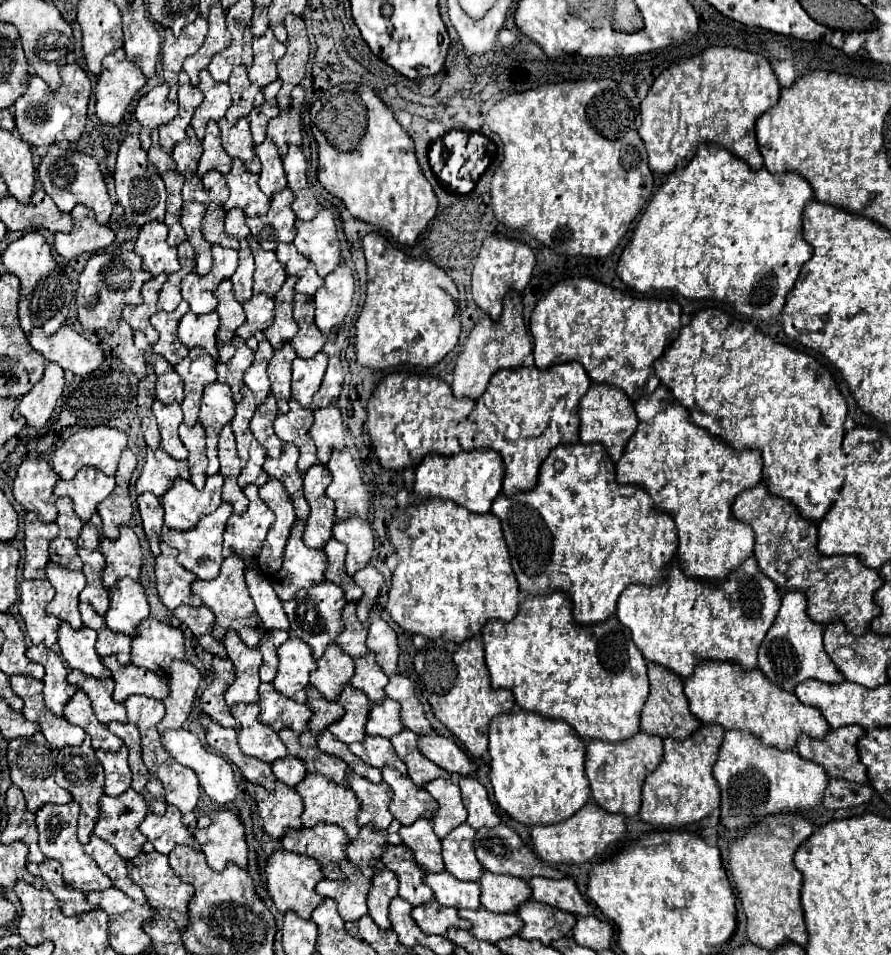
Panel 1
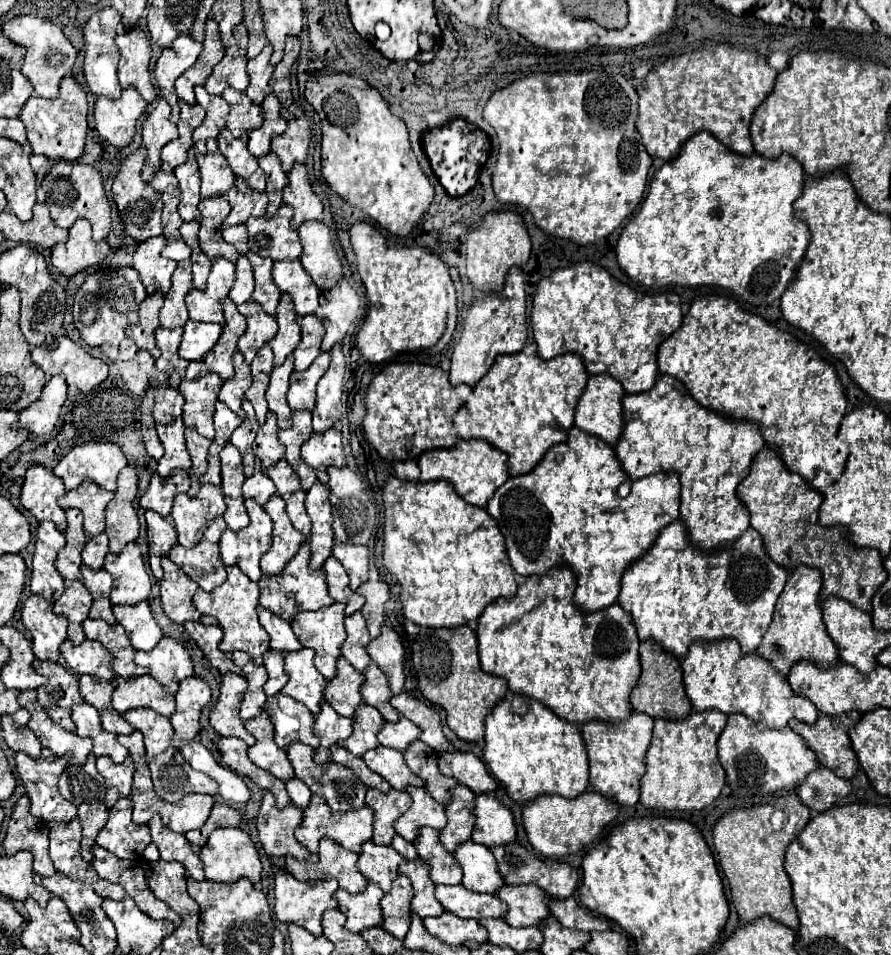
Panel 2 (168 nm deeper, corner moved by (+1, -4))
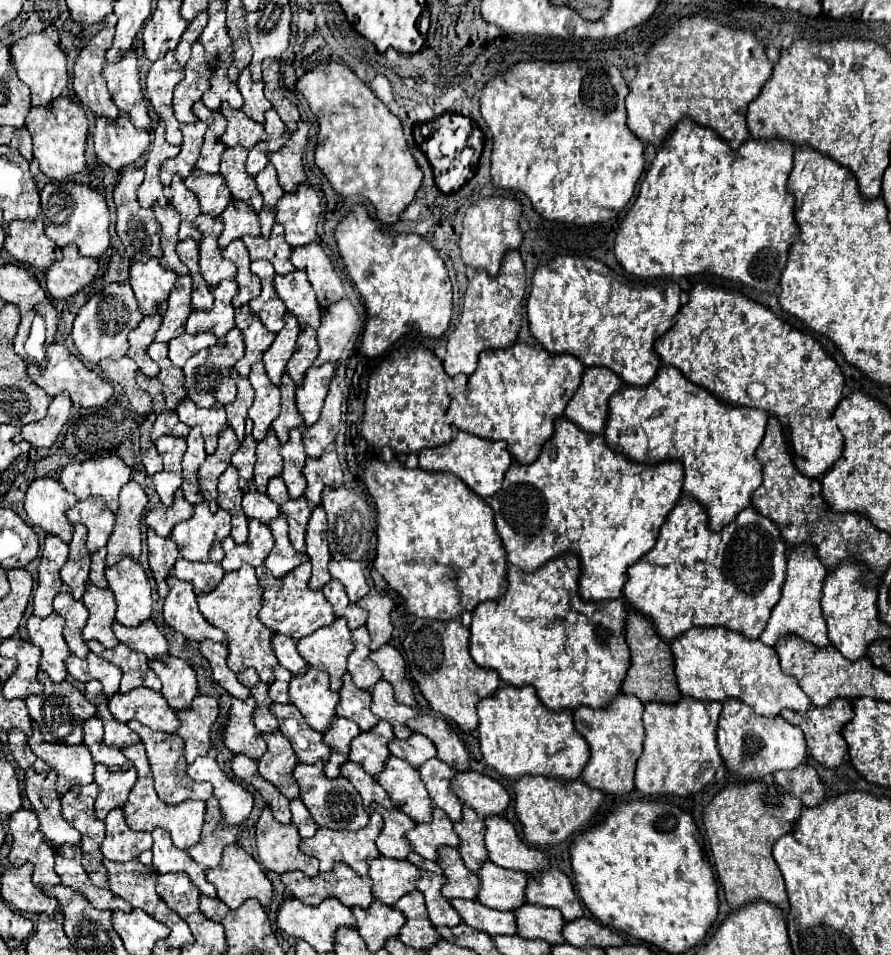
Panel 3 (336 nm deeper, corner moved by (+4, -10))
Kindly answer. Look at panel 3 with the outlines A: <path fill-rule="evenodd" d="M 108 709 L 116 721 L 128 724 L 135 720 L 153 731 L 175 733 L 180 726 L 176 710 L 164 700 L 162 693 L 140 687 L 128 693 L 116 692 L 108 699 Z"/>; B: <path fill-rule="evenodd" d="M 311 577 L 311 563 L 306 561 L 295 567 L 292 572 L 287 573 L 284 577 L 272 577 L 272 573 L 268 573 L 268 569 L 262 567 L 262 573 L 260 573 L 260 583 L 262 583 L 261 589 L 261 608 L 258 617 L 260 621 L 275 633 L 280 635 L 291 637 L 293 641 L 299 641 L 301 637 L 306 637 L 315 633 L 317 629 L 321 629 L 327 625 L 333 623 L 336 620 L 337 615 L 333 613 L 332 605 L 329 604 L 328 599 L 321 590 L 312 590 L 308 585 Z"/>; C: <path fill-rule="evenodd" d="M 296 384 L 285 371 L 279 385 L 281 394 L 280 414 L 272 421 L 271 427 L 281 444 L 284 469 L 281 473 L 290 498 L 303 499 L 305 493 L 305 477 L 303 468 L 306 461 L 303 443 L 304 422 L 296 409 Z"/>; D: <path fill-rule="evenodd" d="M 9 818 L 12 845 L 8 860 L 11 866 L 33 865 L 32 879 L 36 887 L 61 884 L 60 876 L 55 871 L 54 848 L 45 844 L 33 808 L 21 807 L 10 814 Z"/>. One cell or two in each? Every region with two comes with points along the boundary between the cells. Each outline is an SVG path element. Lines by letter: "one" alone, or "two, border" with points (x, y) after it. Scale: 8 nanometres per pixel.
A: one
B: one
C: two, border (302, 428), (293, 427), (288, 432), (287, 441), (281, 445)
D: one

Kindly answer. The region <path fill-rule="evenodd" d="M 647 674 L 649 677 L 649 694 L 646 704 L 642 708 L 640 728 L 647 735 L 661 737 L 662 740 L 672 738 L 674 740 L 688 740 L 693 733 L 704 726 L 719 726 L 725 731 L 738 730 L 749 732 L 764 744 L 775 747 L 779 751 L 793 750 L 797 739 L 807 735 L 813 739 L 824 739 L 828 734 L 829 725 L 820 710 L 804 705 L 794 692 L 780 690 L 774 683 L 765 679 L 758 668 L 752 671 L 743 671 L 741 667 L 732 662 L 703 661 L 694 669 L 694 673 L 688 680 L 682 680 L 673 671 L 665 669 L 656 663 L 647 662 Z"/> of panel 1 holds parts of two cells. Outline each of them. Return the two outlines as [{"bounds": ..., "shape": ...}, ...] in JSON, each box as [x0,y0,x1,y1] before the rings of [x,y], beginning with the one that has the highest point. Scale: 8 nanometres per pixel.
[{"bounds":[683,661,830,751],"shape":[[[703,661],[695,667],[688,680],[683,680],[683,690],[692,715],[704,726],[749,732],[764,746],[775,747],[779,751],[793,750],[797,739],[803,735],[824,739],[830,729],[820,710],[804,705],[794,692],[780,690],[765,679],[758,668],[743,671],[732,662]]]},{"bounds":[641,662,703,741],"shape":[[[647,662],[647,674],[649,677],[649,694],[646,704],[642,708],[641,730],[647,735],[661,737],[662,740],[667,738],[678,741],[688,740],[693,733],[699,731],[703,723],[692,715],[689,709],[689,703],[683,690],[683,680],[673,671],[651,662]]]}]

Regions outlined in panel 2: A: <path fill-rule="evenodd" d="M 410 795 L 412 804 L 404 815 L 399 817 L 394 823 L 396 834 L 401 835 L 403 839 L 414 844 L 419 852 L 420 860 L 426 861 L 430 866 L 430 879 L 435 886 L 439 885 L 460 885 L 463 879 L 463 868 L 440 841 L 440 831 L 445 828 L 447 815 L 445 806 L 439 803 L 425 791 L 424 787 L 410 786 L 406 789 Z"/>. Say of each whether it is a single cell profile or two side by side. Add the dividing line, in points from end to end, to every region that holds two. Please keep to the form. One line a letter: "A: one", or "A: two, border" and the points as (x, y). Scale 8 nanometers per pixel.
A: two, border (439, 832), (426, 825), (418, 832), (418, 839), (414, 844)

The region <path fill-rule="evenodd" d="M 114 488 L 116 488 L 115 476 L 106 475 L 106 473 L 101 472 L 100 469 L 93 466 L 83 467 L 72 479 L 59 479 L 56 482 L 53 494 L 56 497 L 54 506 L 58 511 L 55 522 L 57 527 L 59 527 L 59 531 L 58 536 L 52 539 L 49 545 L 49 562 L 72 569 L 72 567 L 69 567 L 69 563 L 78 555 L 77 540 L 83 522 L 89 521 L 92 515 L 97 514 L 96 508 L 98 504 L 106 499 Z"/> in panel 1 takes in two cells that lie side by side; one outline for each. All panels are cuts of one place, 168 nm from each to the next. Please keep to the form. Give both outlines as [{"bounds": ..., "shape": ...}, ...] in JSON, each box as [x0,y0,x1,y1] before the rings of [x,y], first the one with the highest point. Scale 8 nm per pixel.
[{"bounds":[54,466,116,522],"shape":[[[86,466],[72,479],[59,479],[54,486],[55,497],[72,499],[73,508],[82,522],[97,514],[96,508],[116,488],[115,476],[106,475],[97,467]]]},{"bounds":[49,496,83,569],"shape":[[[65,496],[56,497],[54,506],[58,511],[55,522],[59,531],[58,536],[52,539],[49,545],[49,562],[72,569],[69,563],[78,555],[77,540],[83,522],[74,511],[72,499]]]}]

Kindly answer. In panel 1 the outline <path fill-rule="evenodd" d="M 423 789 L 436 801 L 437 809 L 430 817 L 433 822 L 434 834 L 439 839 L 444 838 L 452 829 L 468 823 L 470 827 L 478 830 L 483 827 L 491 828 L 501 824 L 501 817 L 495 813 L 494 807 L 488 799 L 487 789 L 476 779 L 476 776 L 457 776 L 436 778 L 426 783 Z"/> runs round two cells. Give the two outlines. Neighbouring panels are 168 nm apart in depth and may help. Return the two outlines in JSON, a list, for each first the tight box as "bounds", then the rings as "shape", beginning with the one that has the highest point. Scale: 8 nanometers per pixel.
[{"bounds":[457,776,501,830],"shape":[[[457,776],[457,786],[460,787],[462,802],[467,809],[466,823],[478,830],[491,828],[501,824],[501,817],[495,813],[488,799],[487,789],[476,779],[476,776]]]},{"bounds":[423,777,467,838],"shape":[[[454,777],[436,778],[426,783],[423,789],[436,801],[437,809],[430,817],[434,834],[444,838],[452,829],[465,823],[467,809],[462,802],[460,787]]]}]

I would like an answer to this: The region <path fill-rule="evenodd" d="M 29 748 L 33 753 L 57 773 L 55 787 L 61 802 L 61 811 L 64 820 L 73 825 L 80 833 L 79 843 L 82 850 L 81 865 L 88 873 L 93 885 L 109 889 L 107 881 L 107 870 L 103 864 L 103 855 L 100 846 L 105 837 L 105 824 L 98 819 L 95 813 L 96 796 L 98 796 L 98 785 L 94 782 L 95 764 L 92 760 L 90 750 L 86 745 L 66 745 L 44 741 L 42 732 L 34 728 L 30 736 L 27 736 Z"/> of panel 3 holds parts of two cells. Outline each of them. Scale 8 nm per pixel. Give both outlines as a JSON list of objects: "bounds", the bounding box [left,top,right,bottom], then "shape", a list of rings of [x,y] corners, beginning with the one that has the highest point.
[{"bounds":[27,728,95,796],"shape":[[[36,728],[27,740],[33,753],[56,771],[58,796],[64,795],[74,785],[94,782],[95,764],[86,745],[49,743]]]},{"bounds":[59,782,109,889],"shape":[[[95,782],[85,785],[74,785],[64,795],[59,796],[61,802],[61,811],[64,820],[73,825],[80,833],[81,841],[79,843],[82,850],[81,865],[88,873],[93,885],[104,889],[109,889],[107,881],[107,870],[103,864],[103,855],[100,846],[105,837],[105,824],[103,820],[98,819],[95,813],[96,796],[98,796],[98,785]]]}]

